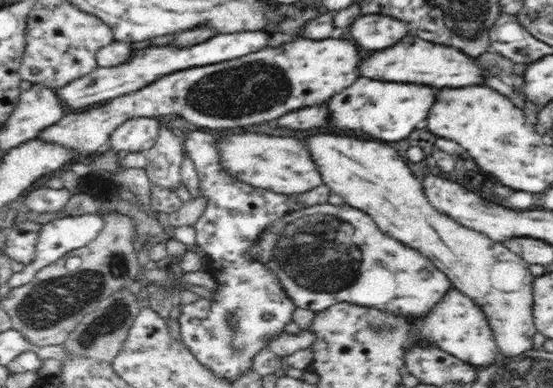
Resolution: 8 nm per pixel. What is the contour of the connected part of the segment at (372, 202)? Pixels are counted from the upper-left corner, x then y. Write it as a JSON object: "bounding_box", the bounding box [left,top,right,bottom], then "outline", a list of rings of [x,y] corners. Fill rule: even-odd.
{"bounding_box":[302,135,537,358],"outline":[[[314,135],[302,141],[308,143],[312,151],[312,159],[316,159],[316,165],[320,167],[322,183],[326,184],[333,193],[341,195],[346,204],[371,215],[380,231],[427,257],[450,278],[458,291],[467,295],[482,309],[501,355],[506,358],[516,358],[532,350],[534,347],[532,341],[537,332],[532,315],[532,287],[535,277],[528,270],[528,262],[518,257],[516,252],[510,251],[504,244],[492,241],[487,235],[464,227],[455,219],[441,214],[430,204],[422,183],[412,175],[412,171],[406,167],[402,157],[392,147],[378,141],[360,141],[354,137],[350,139],[350,137],[336,137],[336,135]]]}

